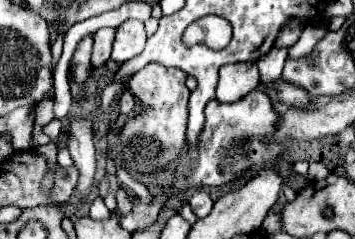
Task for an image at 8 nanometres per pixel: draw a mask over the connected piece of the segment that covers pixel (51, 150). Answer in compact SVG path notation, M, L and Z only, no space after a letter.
M49 142L47 146L39 146L39 148L35 148L39 154L43 154L43 158L47 158L49 160L49 164L55 164L57 162L57 152L59 152L59 148L57 148L57 144L55 142Z

